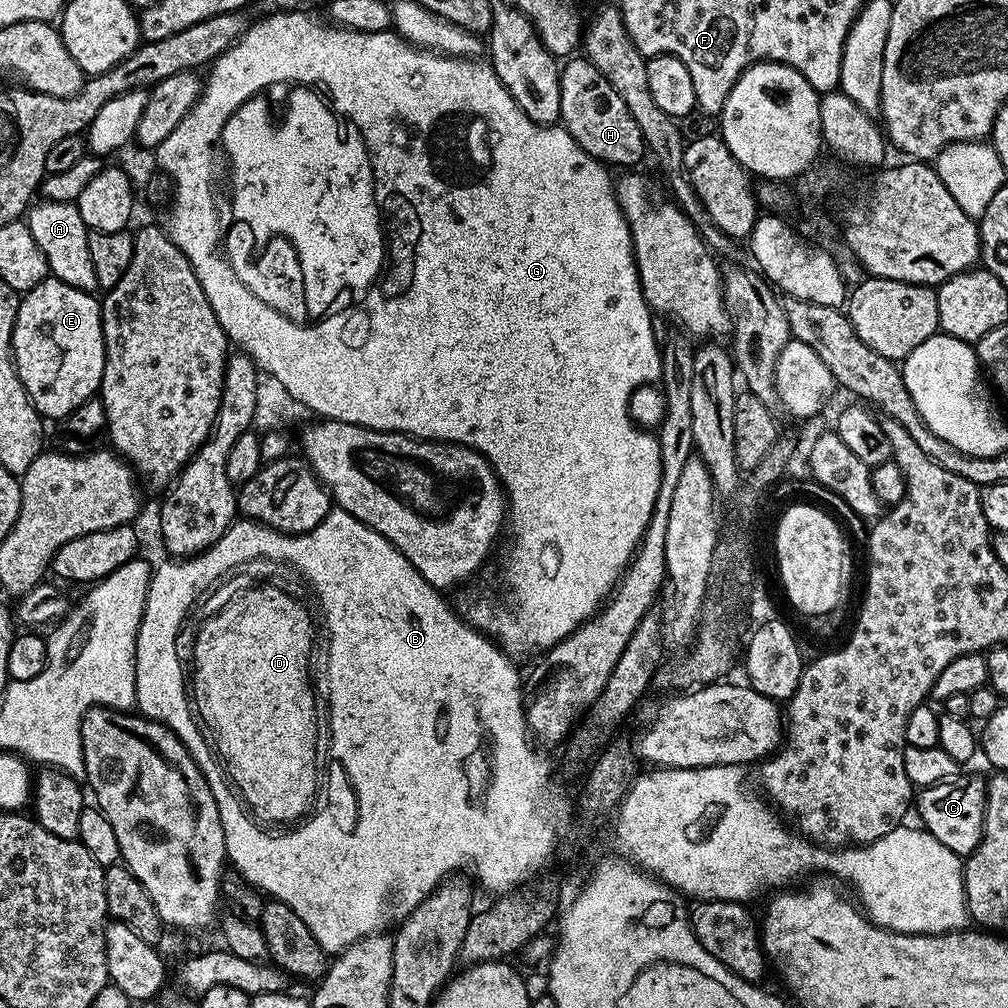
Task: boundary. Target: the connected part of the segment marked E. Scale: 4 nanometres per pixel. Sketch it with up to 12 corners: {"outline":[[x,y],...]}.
{"outline":[[55,278],[23,293],[18,378],[41,417],[99,393],[93,293]]}

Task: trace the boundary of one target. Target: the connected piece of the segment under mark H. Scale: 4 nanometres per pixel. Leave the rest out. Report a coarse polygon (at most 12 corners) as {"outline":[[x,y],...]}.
{"outline":[[587,58],[559,69],[559,123],[593,161],[636,166],[644,135]]}

